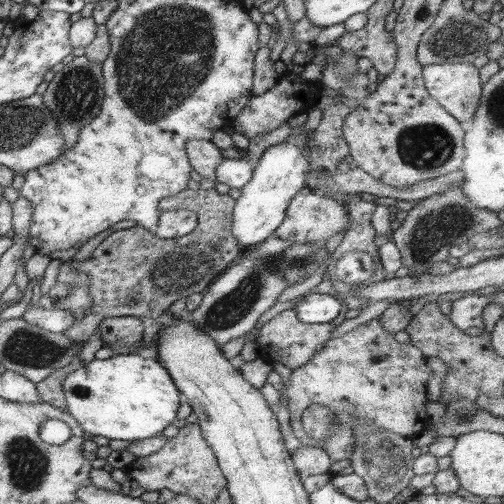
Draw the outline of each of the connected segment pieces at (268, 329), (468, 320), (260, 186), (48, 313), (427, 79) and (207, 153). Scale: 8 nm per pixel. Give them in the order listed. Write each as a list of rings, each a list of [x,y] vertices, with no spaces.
[[[285,310],[281,314],[277,314],[273,320],[267,320],[265,326],[259,330],[259,336],[255,338],[257,348],[259,348],[259,358],[267,360],[269,366],[273,364],[281,364],[289,370],[297,370],[301,366],[305,366],[315,352],[315,348],[319,344],[325,344],[329,340],[329,332],[333,330],[333,326],[329,324],[305,324],[297,318],[295,310]]]
[[[463,296],[451,304],[449,320],[459,328],[461,332],[469,336],[479,336],[485,332],[485,322],[483,322],[483,310],[487,304],[493,302],[493,296]]]
[[[309,132],[301,134],[301,136],[293,136],[293,138],[285,140],[283,144],[267,148],[263,152],[263,156],[259,158],[259,162],[253,164],[253,176],[241,188],[241,196],[235,200],[233,214],[231,214],[231,220],[233,220],[231,234],[241,244],[243,252],[247,252],[249,248],[253,248],[253,246],[265,242],[269,236],[273,236],[273,232],[285,220],[285,210],[287,210],[291,198],[297,192],[305,190],[305,186],[307,186],[305,172],[309,170],[309,164],[307,164],[303,148],[307,148],[307,142],[309,142]]]
[[[37,302],[23,312],[23,320],[27,320],[29,324],[37,324],[39,328],[49,332],[65,332],[75,324],[75,316],[71,314],[71,310],[57,308],[55,302],[51,308],[41,308]]]
[[[427,64],[421,78],[431,98],[459,124],[469,122],[481,98],[481,80],[471,64]]]
[[[189,140],[187,146],[185,146],[185,152],[187,152],[187,160],[189,160],[189,166],[201,176],[201,178],[207,178],[211,182],[217,184],[215,180],[215,170],[217,166],[225,160],[223,158],[223,150],[217,148],[213,142],[209,140]]]

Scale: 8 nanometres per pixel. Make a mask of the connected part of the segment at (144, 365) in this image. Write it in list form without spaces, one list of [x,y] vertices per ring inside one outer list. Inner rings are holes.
[[[119,354],[109,360],[83,362],[77,370],[67,372],[59,384],[65,412],[77,426],[91,436],[135,442],[161,434],[175,420],[181,396],[173,386],[161,362],[135,354]]]

